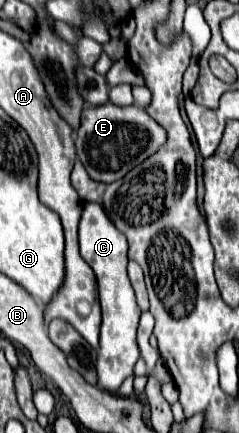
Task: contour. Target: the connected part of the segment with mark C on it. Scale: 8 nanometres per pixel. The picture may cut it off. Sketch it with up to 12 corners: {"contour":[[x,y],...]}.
{"contour":[[100,204],[80,218],[80,254],[102,304],[98,388],[116,392],[140,358],[126,238]]}

